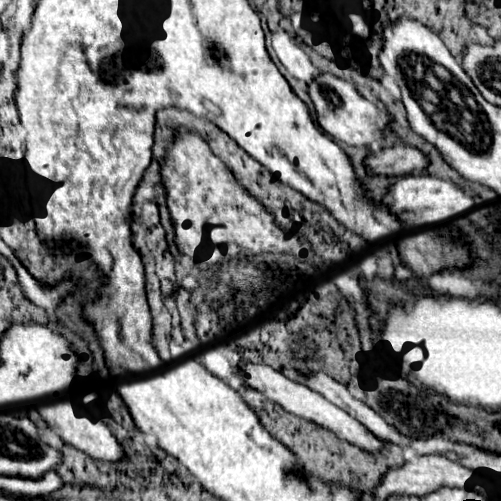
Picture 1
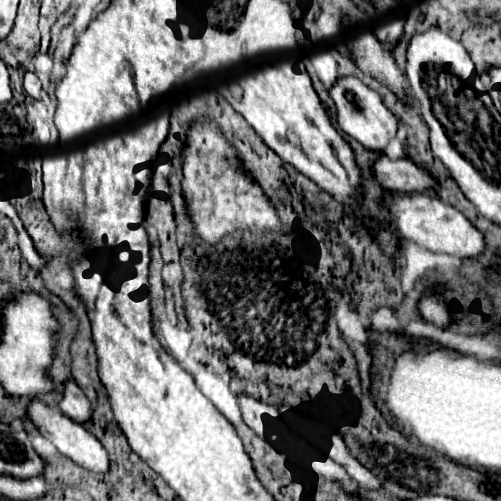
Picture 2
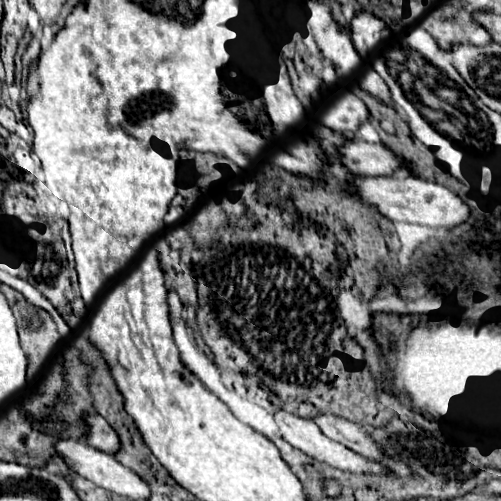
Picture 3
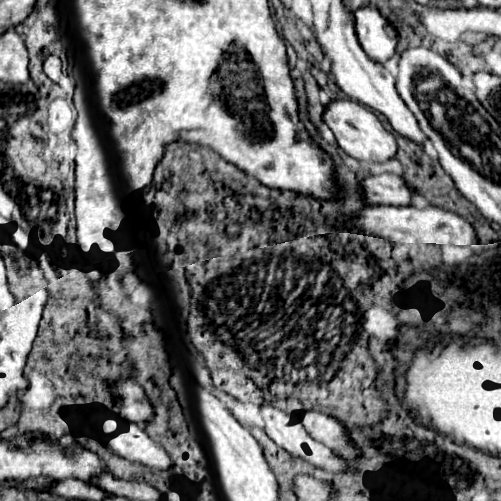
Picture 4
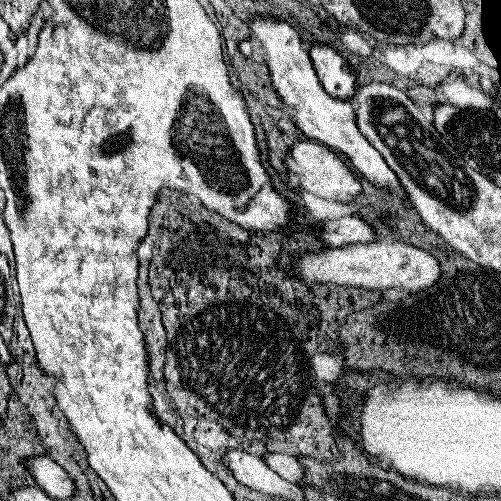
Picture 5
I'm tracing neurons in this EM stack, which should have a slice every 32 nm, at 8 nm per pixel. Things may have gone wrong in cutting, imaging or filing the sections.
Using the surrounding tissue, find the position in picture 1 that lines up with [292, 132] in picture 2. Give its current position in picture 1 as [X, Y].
[276, 143]

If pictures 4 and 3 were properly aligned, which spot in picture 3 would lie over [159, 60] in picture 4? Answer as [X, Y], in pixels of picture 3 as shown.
[159, 78]

